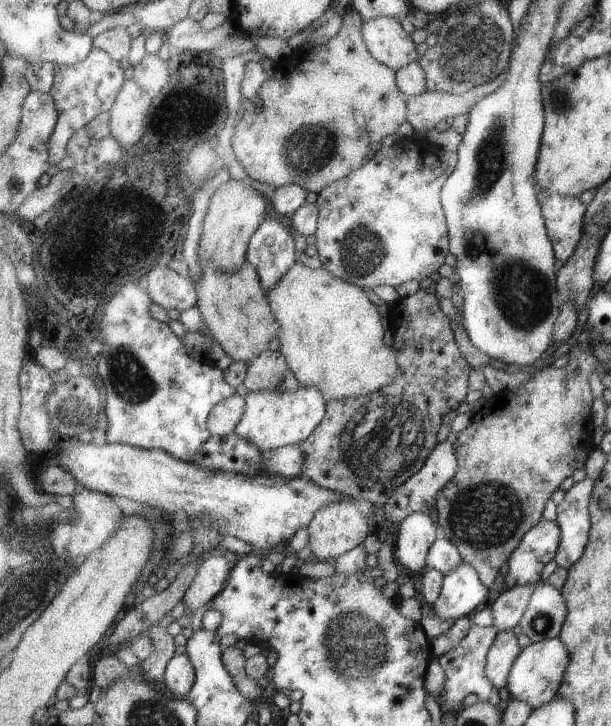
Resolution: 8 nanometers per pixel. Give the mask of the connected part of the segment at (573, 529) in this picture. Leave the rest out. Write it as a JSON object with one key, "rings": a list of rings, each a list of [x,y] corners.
{"rings":[[[585,478],[583,481],[575,483],[575,486],[564,494],[564,499],[557,506],[557,524],[561,527],[561,540],[556,554],[558,566],[561,568],[573,568],[581,558],[587,548],[590,539],[592,518],[590,514],[591,494],[595,486],[593,478]]]}

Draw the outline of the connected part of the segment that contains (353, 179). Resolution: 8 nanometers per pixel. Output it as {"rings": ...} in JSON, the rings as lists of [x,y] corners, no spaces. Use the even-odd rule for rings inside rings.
{"rings":[[[414,132],[393,145],[381,147],[377,156],[365,166],[335,181],[317,195],[319,221],[314,235],[317,257],[337,278],[367,291],[381,285],[397,288],[407,280],[417,280],[420,283],[431,276],[436,277],[437,270],[452,261],[442,190],[455,172],[459,156],[455,152],[443,151],[428,137],[419,134]]]}

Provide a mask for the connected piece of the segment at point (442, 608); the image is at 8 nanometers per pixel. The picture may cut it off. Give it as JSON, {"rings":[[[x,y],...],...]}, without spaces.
{"rings":[[[464,562],[444,576],[441,594],[432,605],[432,612],[441,620],[469,617],[469,612],[475,612],[479,604],[485,605],[487,594],[489,590],[481,582],[479,572],[469,562]]]}

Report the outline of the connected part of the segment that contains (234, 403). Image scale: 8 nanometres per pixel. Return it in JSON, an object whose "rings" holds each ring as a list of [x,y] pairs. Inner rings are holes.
{"rings":[[[234,394],[218,404],[208,418],[213,436],[227,436],[235,431],[246,410],[245,397]]]}

